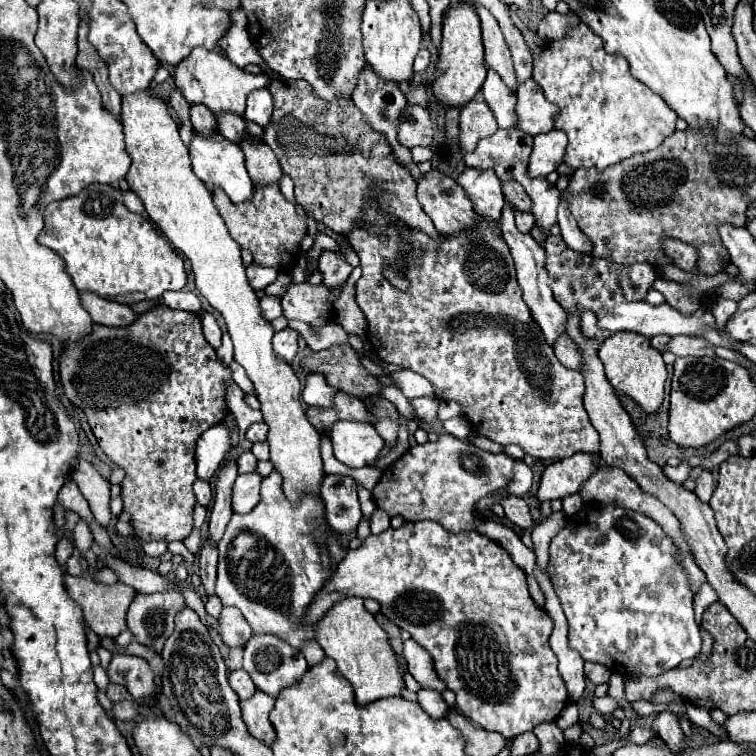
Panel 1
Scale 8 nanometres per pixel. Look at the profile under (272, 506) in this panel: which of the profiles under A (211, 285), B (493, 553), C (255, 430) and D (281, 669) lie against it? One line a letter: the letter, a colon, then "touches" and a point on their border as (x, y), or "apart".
A: touches (287, 498)
B: touches (310, 603)
C: apart
D: touches (281, 637)

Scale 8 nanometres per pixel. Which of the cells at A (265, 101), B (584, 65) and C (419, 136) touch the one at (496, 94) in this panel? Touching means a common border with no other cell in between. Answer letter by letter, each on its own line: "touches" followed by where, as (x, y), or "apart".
A: apart
B: apart
C: apart

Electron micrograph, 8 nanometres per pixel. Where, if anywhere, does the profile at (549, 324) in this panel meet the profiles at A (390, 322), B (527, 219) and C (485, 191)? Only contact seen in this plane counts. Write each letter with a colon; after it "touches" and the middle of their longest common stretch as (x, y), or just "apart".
A: touches (521, 288)
B: touches (515, 225)
C: touches (502, 211)

